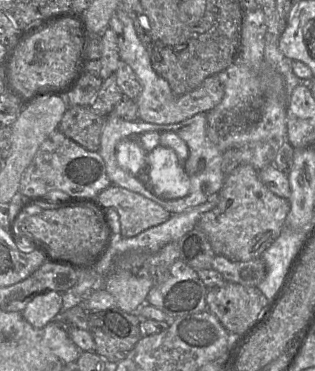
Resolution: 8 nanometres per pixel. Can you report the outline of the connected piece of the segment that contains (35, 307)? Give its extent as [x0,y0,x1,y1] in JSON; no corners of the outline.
[21,291,62,328]

